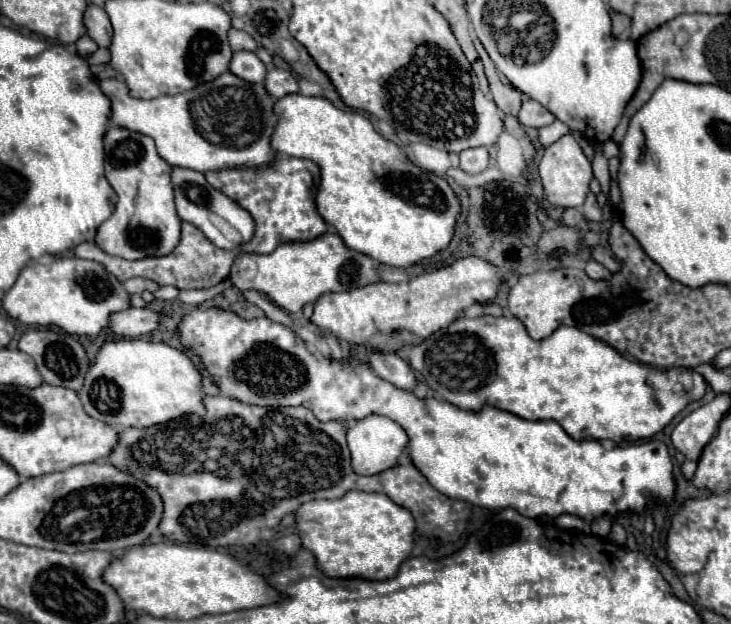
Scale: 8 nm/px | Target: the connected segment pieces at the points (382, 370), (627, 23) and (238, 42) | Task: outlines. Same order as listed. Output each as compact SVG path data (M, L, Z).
M375 352L375 354L369 354L369 362L371 362L373 372L379 378L391 382L393 386L397 386L401 390L407 390L407 392L415 390L417 376L411 370L411 366L405 360L401 360L397 354Z
M613 14L613 36L615 38L627 38L631 28L631 20L623 14Z
M231 30L229 32L229 44L235 52L241 52L241 50L247 50L247 52L255 52L257 48L261 48L261 44L257 40L253 40L247 32L243 30Z

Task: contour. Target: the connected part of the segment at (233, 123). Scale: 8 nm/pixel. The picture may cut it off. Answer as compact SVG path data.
M227 72L217 80L201 84L189 92L159 96L153 100L133 98L127 84L117 78L105 78L99 82L99 86L111 100L111 124L151 136L157 144L159 156L171 166L181 166L205 174L219 168L263 168L263 164L271 164L271 160L275 160L275 152L271 148L271 134L277 124L277 116L273 112L275 100L263 84L251 84Z

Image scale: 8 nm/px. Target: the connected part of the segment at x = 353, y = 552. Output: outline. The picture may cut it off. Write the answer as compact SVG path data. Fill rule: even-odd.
M347 492L339 500L301 504L295 510L295 528L303 548L313 552L317 568L325 576L387 580L397 574L401 562L411 554L415 520L409 510L397 506L387 494Z

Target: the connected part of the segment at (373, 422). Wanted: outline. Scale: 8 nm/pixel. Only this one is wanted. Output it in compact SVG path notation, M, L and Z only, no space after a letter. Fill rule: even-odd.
M367 416L363 420L357 420L349 430L347 430L347 442L349 442L349 450L351 450L351 462L353 462L353 470L357 474L363 476L371 476L371 474L379 474L383 470L389 470L397 464L401 452L407 448L409 444L409 436L407 432L395 424L393 420L385 418L385 416Z

